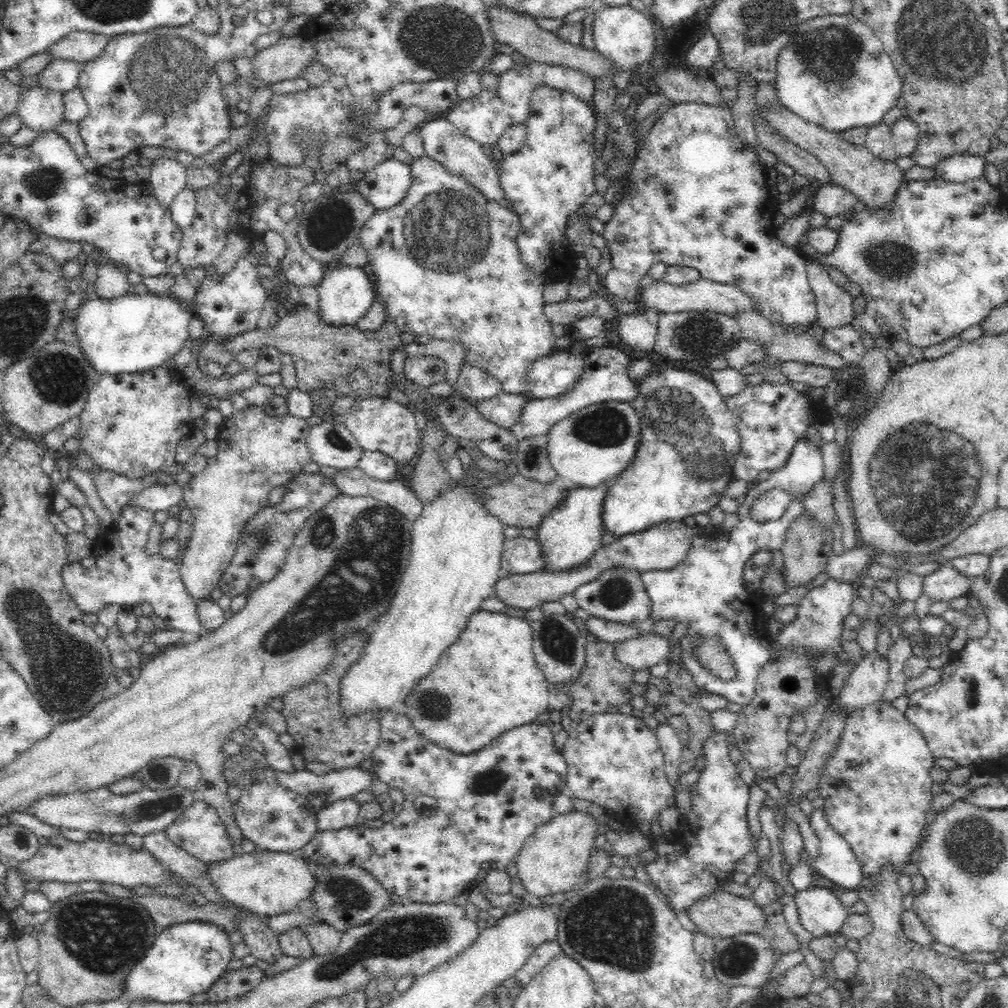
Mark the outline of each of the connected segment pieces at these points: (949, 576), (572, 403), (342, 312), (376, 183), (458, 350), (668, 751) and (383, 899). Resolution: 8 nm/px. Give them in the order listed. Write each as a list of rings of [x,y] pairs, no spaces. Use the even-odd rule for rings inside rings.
[[[942,564],[931,574],[923,576],[923,593],[930,600],[952,603],[970,589],[971,578],[960,574],[951,565]]]
[[[592,347],[586,352],[587,360],[582,377],[576,381],[572,390],[558,397],[548,399],[530,399],[524,406],[520,418],[507,429],[520,441],[532,436],[547,434],[552,425],[568,415],[584,409],[586,406],[596,405],[600,402],[634,402],[638,396],[640,380],[628,377],[630,358],[624,352],[611,347]]]
[[[334,264],[327,267],[318,284],[318,311],[320,320],[327,326],[355,326],[374,302],[374,283],[362,267]]]
[[[391,158],[365,173],[356,188],[379,211],[398,204],[408,194],[410,184],[410,165]]]
[[[431,339],[427,344],[410,344],[404,345],[402,348],[404,356],[420,357],[434,356],[440,358],[446,363],[446,381],[453,388],[458,381],[460,370],[464,366],[464,358],[466,358],[466,349],[464,345],[456,343],[456,341],[435,340]]]
[[[669,723],[658,724],[655,730],[665,760],[665,775],[674,787],[680,778],[681,742]]]
[[[304,856],[308,869],[316,874],[316,888],[312,890],[308,902],[312,902],[318,910],[320,920],[327,922],[336,930],[346,931],[348,928],[367,923],[378,911],[386,905],[395,903],[392,895],[376,881],[366,870],[358,866],[324,866]]]

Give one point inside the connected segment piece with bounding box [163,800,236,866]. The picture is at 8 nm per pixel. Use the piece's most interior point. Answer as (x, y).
(199, 831)

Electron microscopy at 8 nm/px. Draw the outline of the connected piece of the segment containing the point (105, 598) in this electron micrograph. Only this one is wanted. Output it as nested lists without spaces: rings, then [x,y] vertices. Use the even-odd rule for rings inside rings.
[[[123,506],[120,517],[97,536],[93,554],[95,563],[91,567],[82,567],[80,561],[62,566],[60,573],[64,586],[83,614],[97,615],[106,604],[132,609],[148,602],[168,627],[185,632],[189,638],[206,636],[209,631],[199,621],[196,599],[190,596],[180,579],[181,563],[166,559],[160,553],[148,555],[144,551],[150,528],[155,523],[154,513],[140,507]]]

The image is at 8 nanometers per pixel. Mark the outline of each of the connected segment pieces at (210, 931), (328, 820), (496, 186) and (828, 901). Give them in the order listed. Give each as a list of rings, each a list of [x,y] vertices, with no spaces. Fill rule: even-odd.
[[[209,922],[178,923],[161,929],[152,947],[136,963],[123,980],[122,997],[127,1002],[146,999],[162,1003],[189,1002],[191,996],[206,992],[227,970],[233,960],[233,944],[222,927]],[[208,952],[218,952],[220,960],[206,958]]]
[[[348,797],[330,804],[327,808],[320,808],[317,814],[317,831],[328,832],[356,826],[359,819],[361,804]]]
[[[445,115],[429,116],[418,128],[422,140],[424,140],[424,156],[434,159],[437,163],[444,165],[448,171],[452,171],[452,173],[464,178],[464,181],[472,183],[486,199],[497,202],[500,206],[513,212],[513,208],[510,207],[510,203],[504,197],[504,189],[500,185],[500,177],[496,171],[495,162],[491,158],[491,154],[479,142],[472,140],[468,135],[454,127]]]
[[[828,888],[800,890],[795,903],[800,924],[814,937],[834,935],[849,916],[840,899]]]

